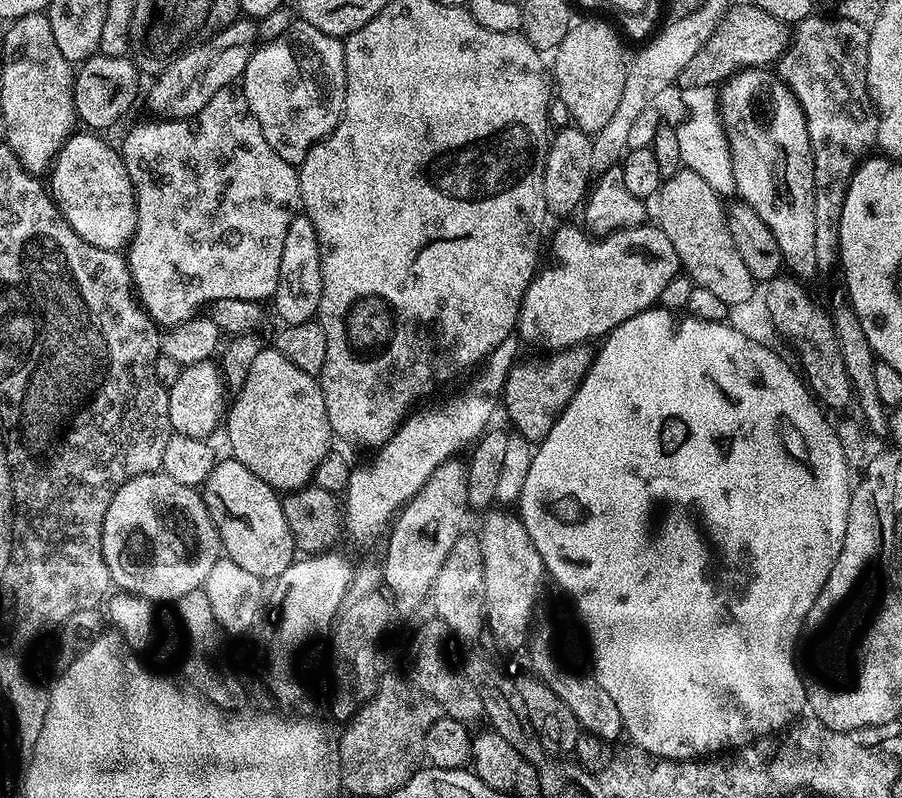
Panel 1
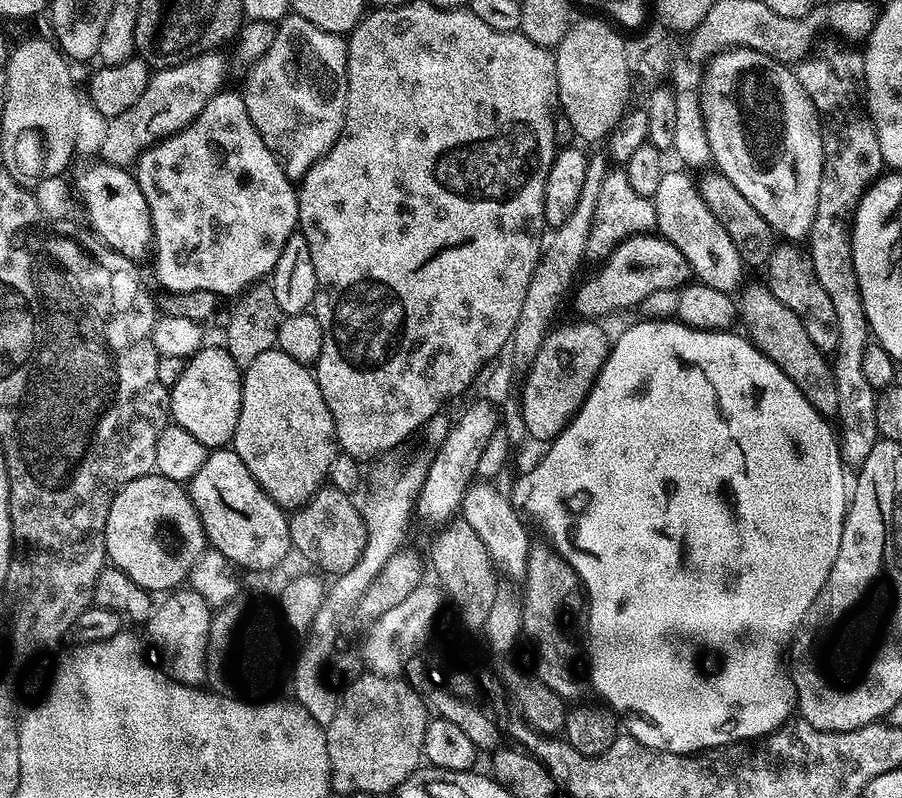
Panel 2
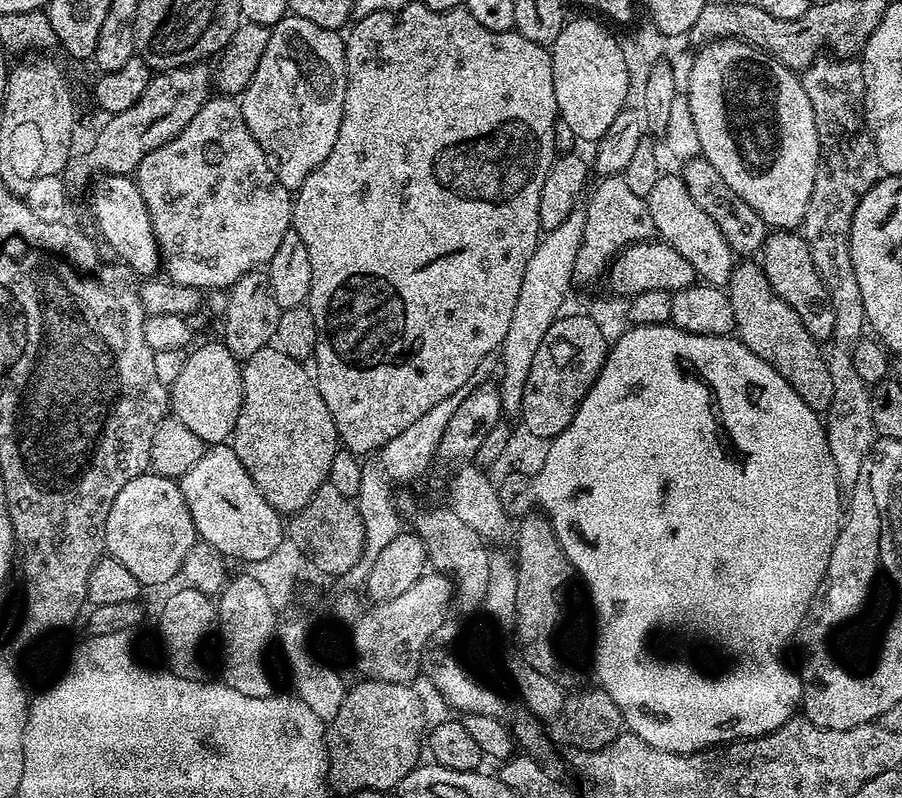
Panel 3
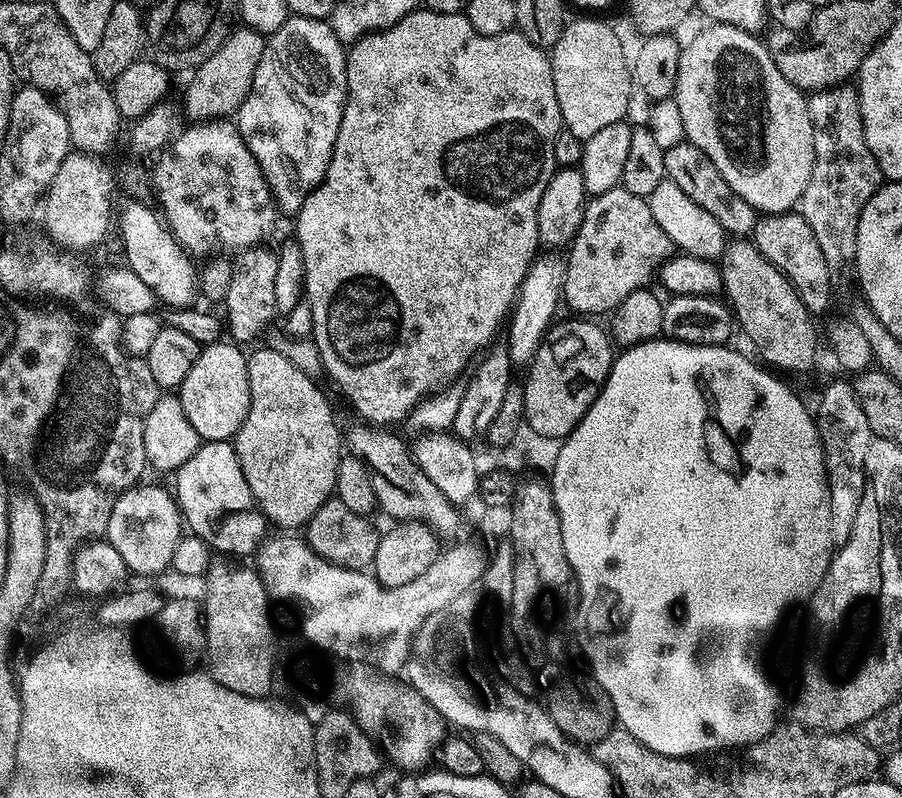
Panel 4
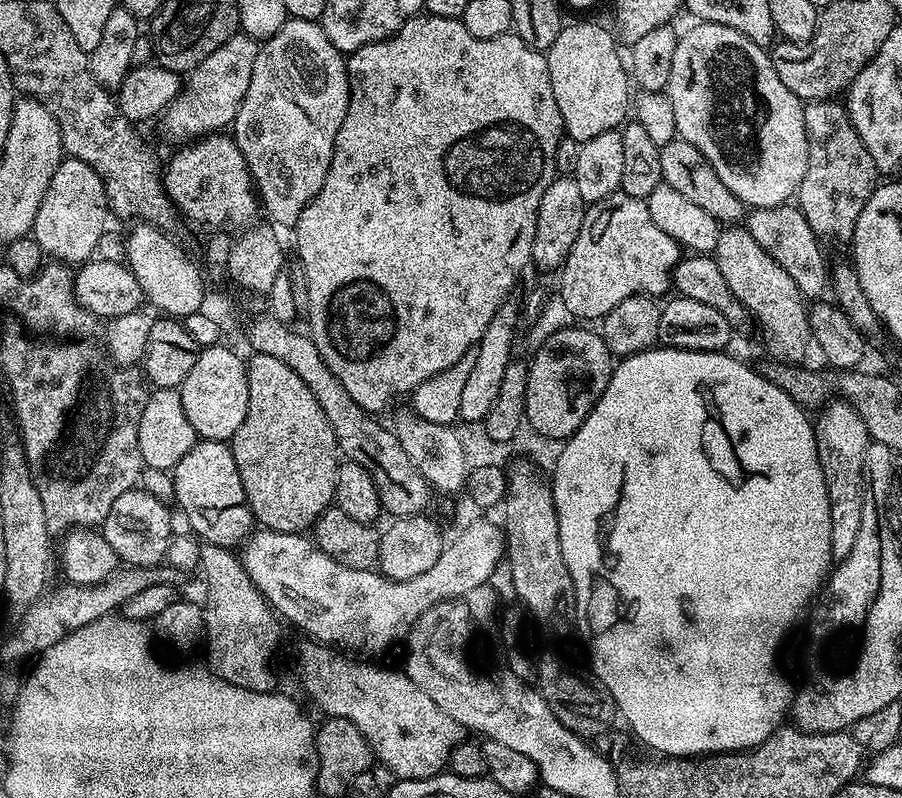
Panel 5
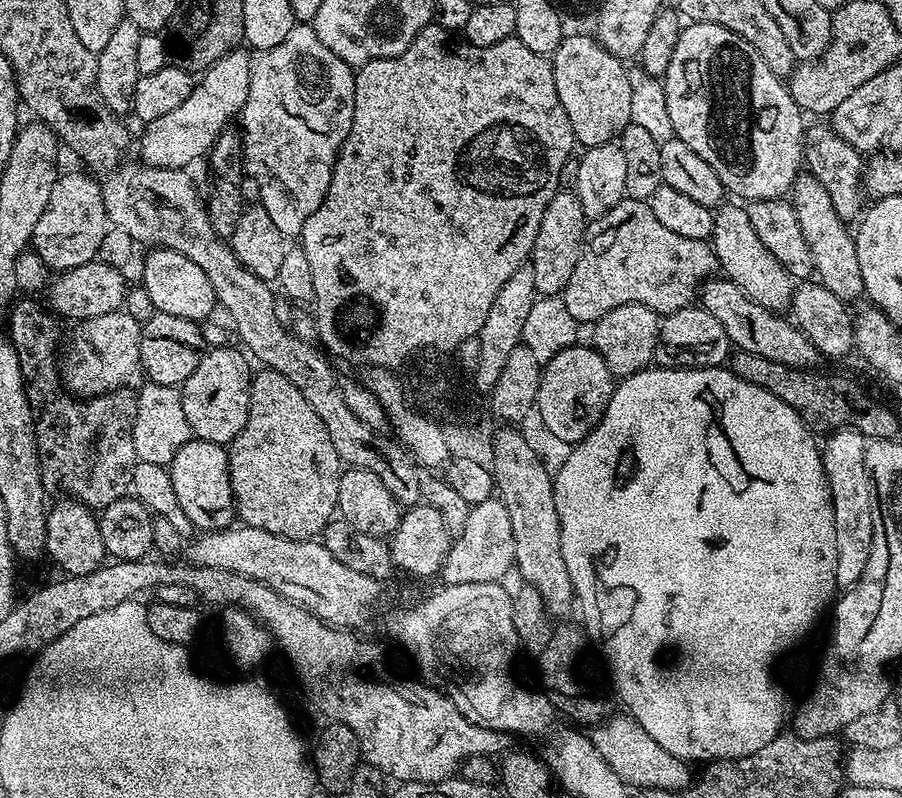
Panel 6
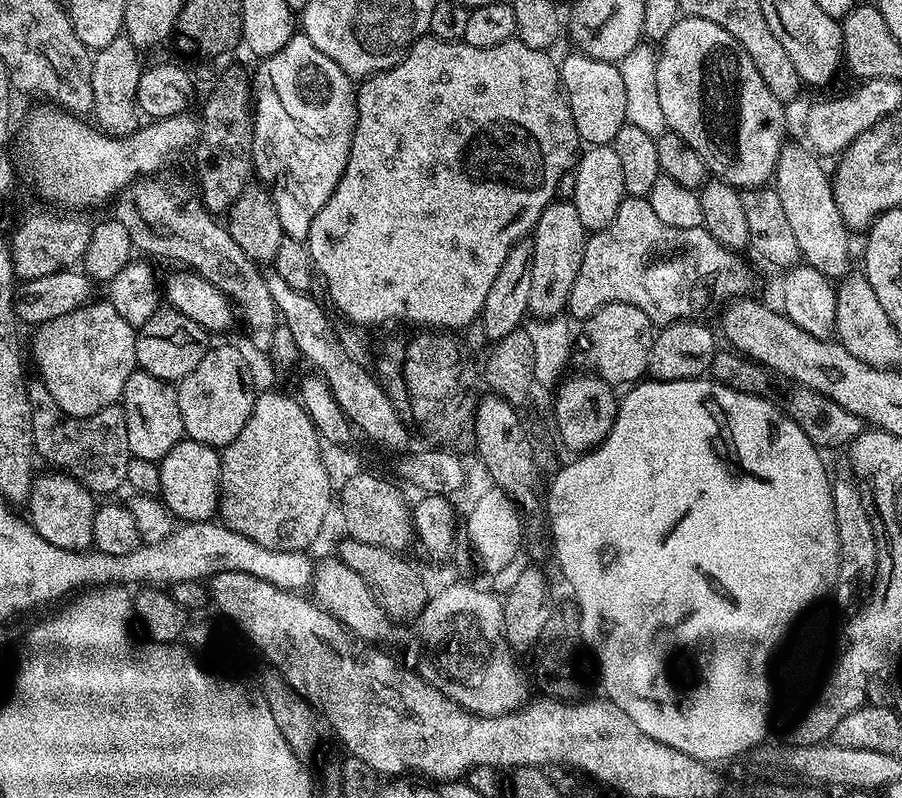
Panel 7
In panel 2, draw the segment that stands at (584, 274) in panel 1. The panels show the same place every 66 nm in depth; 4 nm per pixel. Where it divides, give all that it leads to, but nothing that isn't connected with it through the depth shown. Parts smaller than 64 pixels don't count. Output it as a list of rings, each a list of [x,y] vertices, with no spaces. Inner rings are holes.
[[[659,234],[629,236],[601,264],[604,265],[584,284],[584,312],[588,318],[608,316],[623,308],[635,309],[654,290],[682,289],[692,276],[692,267],[682,258],[682,250]]]

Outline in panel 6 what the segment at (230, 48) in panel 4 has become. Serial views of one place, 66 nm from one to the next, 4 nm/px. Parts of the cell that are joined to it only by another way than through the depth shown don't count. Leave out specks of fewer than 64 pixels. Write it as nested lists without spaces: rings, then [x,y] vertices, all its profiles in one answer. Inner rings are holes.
[[[237,46],[222,58],[215,60],[212,65],[203,69],[201,76],[204,77],[201,80],[199,77],[193,83],[190,94],[186,94],[186,98],[174,110],[169,110],[166,114],[162,114],[162,118],[154,118],[154,122],[143,125],[144,133],[140,136],[139,156],[143,163],[155,168],[184,170],[189,167],[187,164],[194,163],[199,156],[200,159],[207,157],[216,139],[229,127],[228,120],[235,121],[244,110],[244,103],[250,90],[250,74],[252,73],[250,56],[248,60],[247,54],[249,55],[243,47]]]

